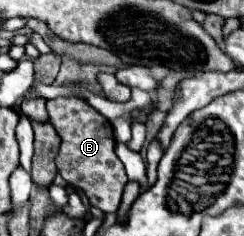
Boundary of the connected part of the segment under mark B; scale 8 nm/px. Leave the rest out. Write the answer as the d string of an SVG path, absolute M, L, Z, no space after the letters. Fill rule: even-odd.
M80 98L48 100L48 114L58 134L66 136L66 140L62 140L60 144L60 154L56 158L58 172L70 186L82 188L92 206L100 208L106 214L116 212L128 178L124 174L124 166L120 166L120 160L114 152L116 138L112 124Z

